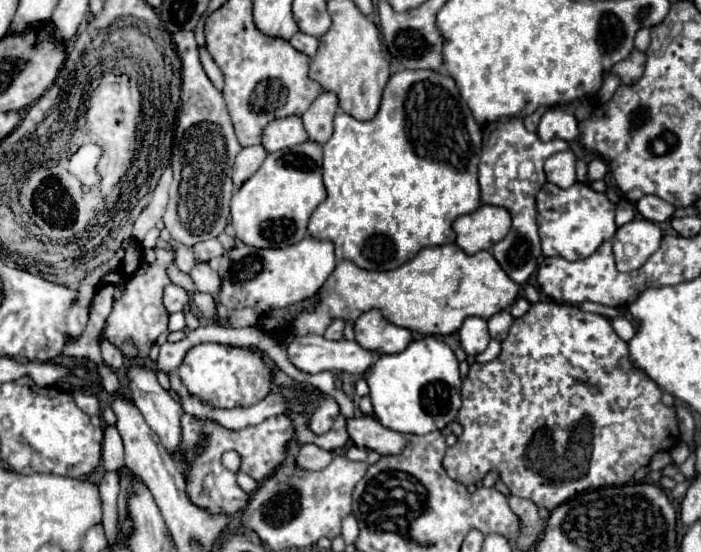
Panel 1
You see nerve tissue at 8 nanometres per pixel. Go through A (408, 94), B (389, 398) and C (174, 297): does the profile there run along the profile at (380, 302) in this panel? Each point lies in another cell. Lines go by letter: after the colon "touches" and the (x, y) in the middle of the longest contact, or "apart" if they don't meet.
A: touches (395, 267)
B: touches (430, 335)
C: apart

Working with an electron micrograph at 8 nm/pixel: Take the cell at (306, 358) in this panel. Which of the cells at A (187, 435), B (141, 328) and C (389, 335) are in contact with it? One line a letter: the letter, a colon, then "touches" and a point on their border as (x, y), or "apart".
A: apart
B: apart
C: touches (366, 349)

